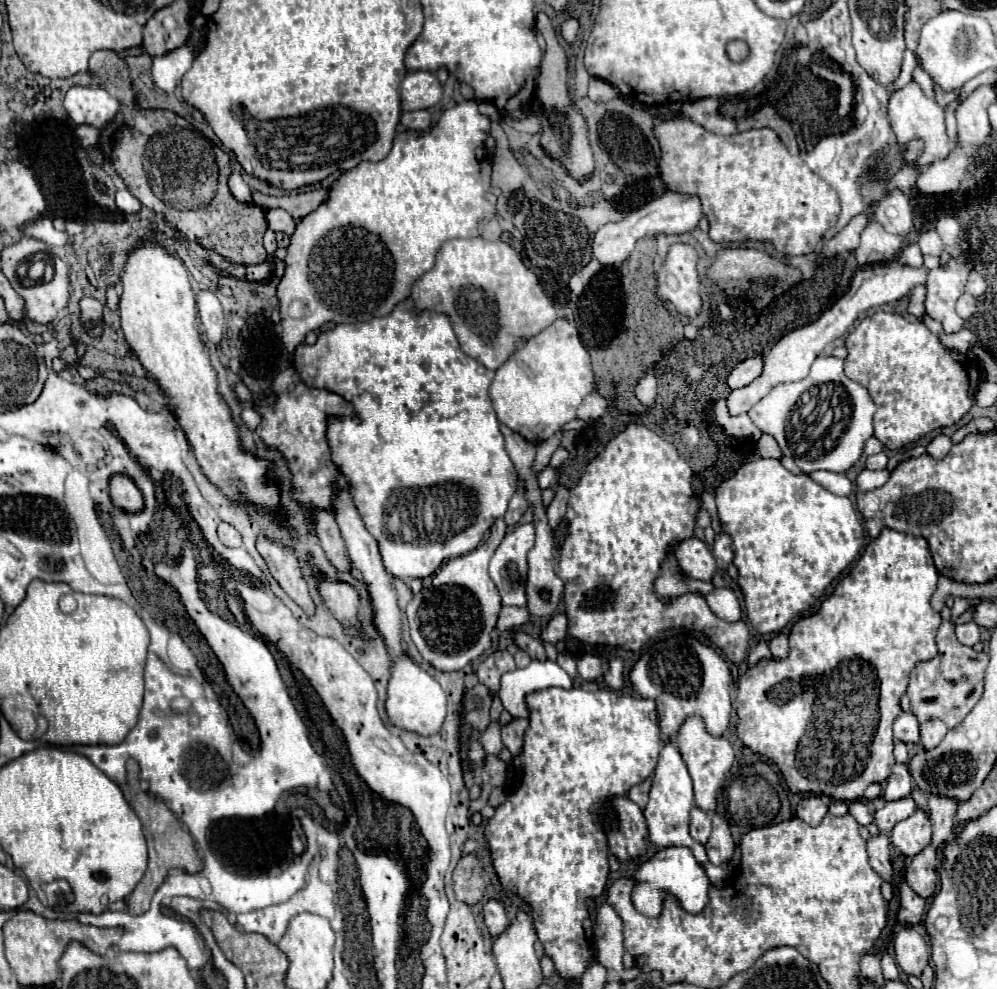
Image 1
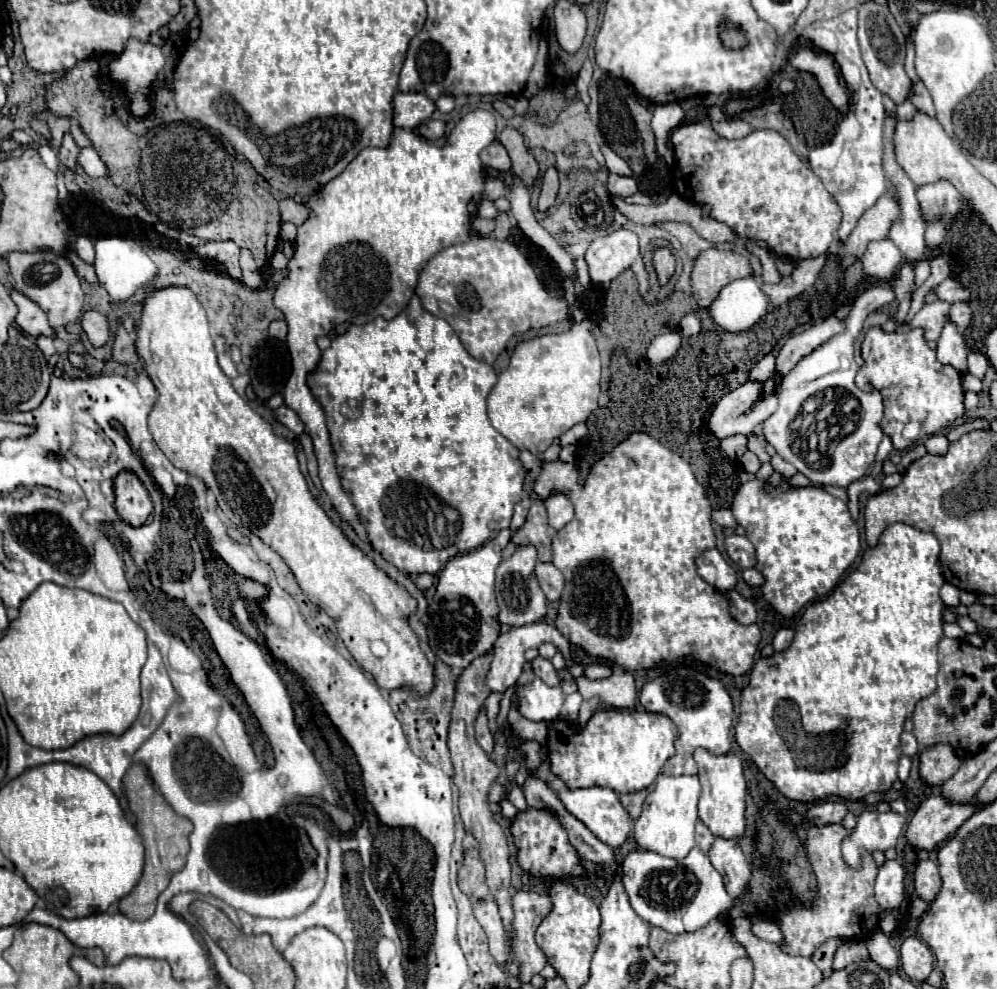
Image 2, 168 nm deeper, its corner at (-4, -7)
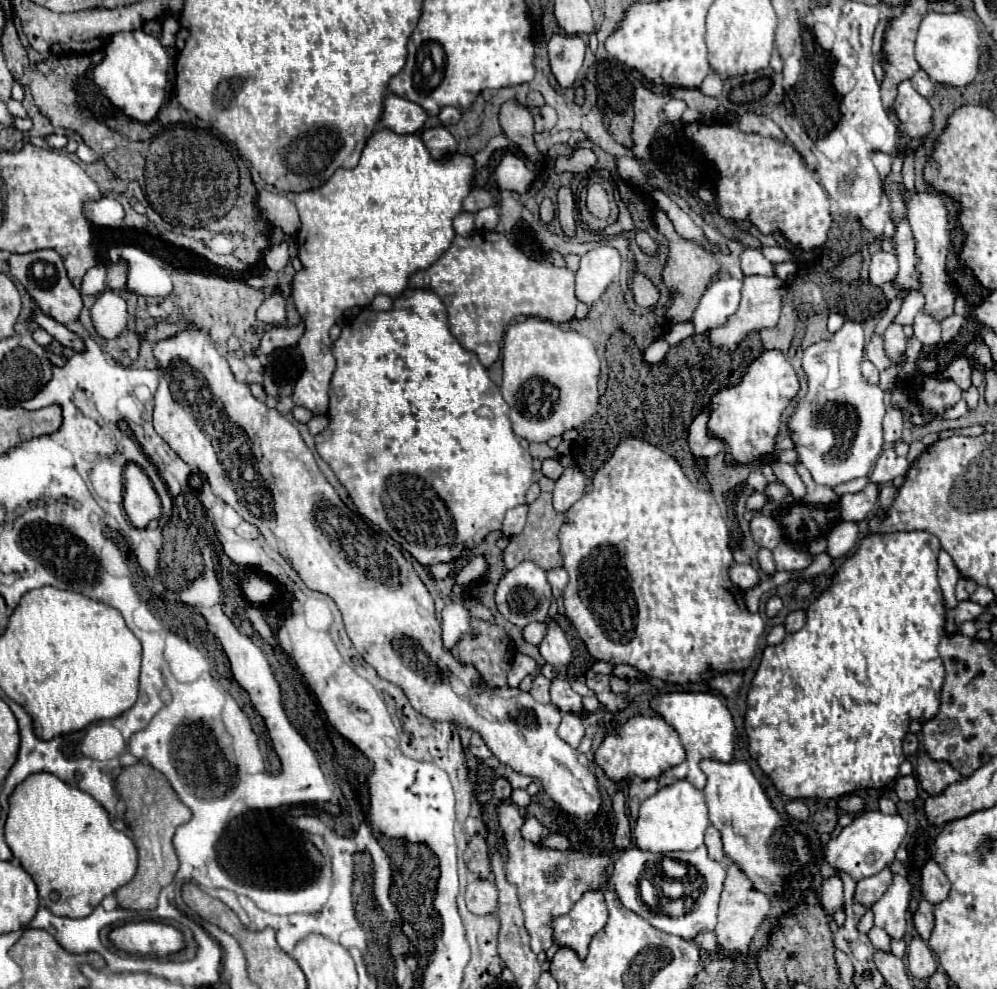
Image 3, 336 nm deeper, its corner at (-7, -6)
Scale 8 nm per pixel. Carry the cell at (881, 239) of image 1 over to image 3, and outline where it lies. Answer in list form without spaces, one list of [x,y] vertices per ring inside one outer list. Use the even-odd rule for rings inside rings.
[[[875,248],[871,252],[869,260],[869,280],[875,286],[883,286],[885,282],[891,282],[897,274],[897,258],[893,252],[887,252],[883,248]]]

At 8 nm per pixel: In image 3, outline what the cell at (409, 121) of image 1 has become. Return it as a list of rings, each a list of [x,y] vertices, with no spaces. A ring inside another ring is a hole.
[[[435,126],[429,128],[421,134],[425,146],[431,150],[431,154],[435,158],[439,158],[445,152],[453,152],[455,150],[455,138],[451,136],[451,132],[445,126]]]

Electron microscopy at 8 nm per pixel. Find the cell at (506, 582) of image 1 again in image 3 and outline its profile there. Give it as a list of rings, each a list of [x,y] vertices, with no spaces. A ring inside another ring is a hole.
[[[525,560],[519,566],[511,568],[505,572],[505,576],[499,580],[497,584],[497,592],[495,592],[495,604],[497,610],[515,626],[525,628],[531,622],[543,622],[547,612],[549,612],[549,604],[551,604],[551,588],[547,584],[547,576],[545,570],[539,568],[535,562]]]

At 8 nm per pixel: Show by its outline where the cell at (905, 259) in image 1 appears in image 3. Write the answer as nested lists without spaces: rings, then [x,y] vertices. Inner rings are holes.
[[[889,324],[889,328],[885,330],[885,350],[887,354],[893,358],[893,362],[899,362],[899,354],[905,352],[905,334],[903,334],[903,326],[901,324]]]

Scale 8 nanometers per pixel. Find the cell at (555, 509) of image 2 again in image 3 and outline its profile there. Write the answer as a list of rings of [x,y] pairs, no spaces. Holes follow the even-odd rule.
[[[577,466],[565,468],[563,476],[553,488],[553,508],[557,512],[567,512],[585,494],[585,478]]]

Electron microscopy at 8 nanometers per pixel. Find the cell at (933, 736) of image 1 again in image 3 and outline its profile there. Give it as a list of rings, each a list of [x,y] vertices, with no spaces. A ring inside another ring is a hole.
[[[919,754],[917,758],[917,780],[925,792],[931,796],[941,794],[947,786],[959,780],[959,772],[951,768],[949,762],[937,762],[927,754]]]

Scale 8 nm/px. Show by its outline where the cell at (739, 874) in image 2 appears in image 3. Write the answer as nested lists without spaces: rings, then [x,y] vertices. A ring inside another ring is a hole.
[[[729,862],[727,864],[725,888],[723,888],[721,902],[719,902],[719,922],[715,928],[719,944],[727,952],[735,952],[739,956],[749,956],[751,940],[753,940],[757,928],[761,926],[761,922],[767,918],[769,908],[771,908],[769,898],[753,886],[753,882],[745,876],[745,872],[735,862]]]

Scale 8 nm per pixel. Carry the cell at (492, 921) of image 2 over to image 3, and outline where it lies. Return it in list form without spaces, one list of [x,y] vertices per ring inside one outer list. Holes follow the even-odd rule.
[[[473,880],[467,886],[467,908],[477,914],[477,916],[485,916],[485,914],[493,914],[497,910],[497,886],[489,880]]]

